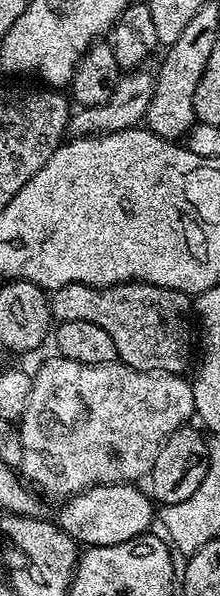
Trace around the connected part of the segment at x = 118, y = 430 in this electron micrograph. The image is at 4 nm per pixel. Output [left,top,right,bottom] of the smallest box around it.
[20,358,195,497]

